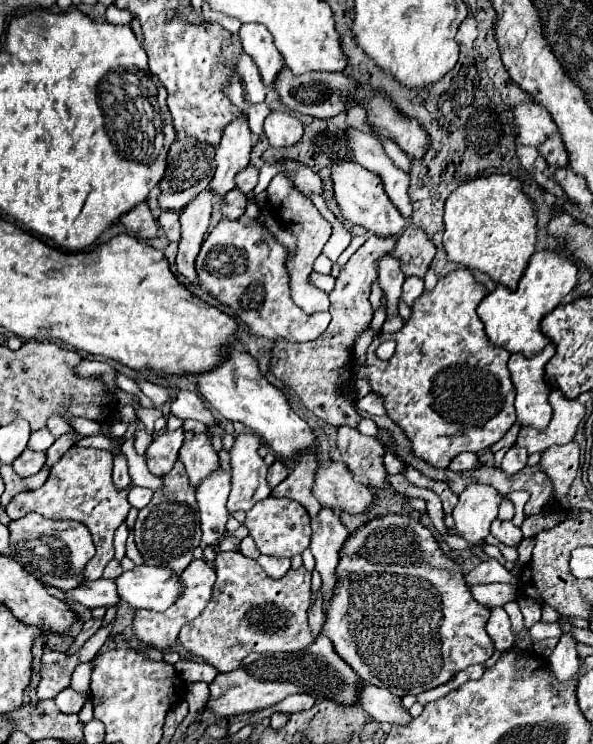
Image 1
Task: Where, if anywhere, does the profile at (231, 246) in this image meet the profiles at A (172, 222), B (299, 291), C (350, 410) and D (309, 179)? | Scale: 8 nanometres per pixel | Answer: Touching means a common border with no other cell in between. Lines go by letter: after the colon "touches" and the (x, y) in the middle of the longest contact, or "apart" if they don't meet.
A: apart
B: touches (290, 293)
C: touches (309, 340)
D: apart

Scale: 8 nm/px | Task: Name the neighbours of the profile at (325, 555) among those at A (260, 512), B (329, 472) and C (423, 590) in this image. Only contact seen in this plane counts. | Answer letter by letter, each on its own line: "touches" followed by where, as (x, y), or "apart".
A: touches (311, 533)
B: touches (331, 510)
C: touches (336, 571)

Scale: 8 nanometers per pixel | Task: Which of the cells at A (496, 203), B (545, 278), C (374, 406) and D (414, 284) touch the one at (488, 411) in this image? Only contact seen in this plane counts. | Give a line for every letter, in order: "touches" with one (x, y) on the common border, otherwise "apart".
A: touches (465, 267)
B: touches (484, 329)
C: touches (384, 399)
D: touches (416, 299)

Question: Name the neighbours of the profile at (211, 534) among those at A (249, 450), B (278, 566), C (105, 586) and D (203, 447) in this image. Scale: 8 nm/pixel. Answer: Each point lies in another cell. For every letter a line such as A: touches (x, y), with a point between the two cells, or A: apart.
A: touches (228, 495)
B: apart
C: apart
D: touches (207, 478)

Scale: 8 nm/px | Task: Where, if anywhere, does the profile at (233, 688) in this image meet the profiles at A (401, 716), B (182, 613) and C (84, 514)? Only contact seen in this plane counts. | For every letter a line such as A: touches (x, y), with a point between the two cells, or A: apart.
A: touches (356, 691)
B: apart
C: apart

